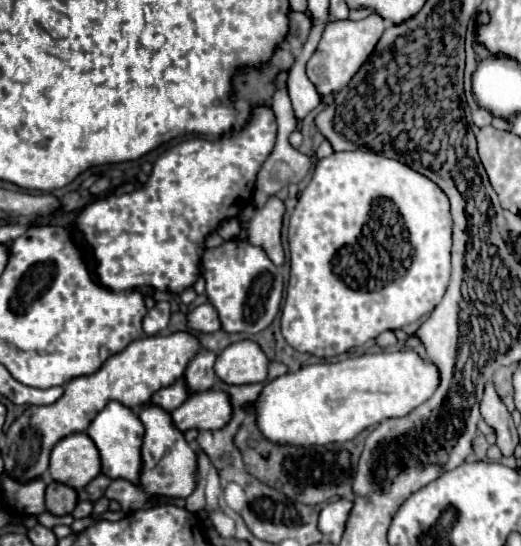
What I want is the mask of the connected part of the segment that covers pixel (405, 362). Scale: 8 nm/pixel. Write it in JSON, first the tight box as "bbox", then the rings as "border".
{"bbox":[252,349,438,445],"border":[[[412,349],[348,357],[338,363],[306,365],[294,373],[286,373],[266,383],[258,399],[252,403],[256,425],[260,433],[276,445],[326,445],[354,439],[360,431],[378,425],[390,417],[404,417],[422,405],[438,387],[438,369],[432,363],[420,359]]]}

